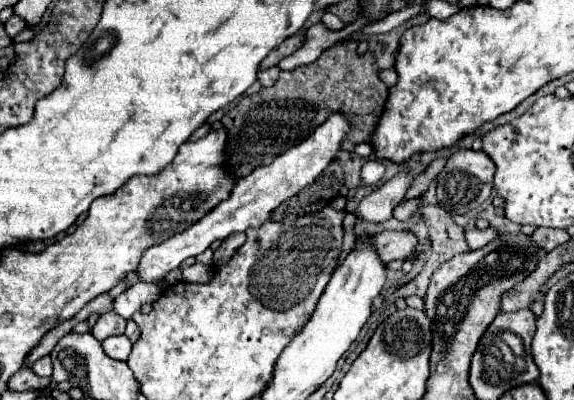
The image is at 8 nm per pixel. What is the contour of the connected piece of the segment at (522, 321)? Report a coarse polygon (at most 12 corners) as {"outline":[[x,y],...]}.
{"outline":[[532,310],[500,312],[488,332],[512,332],[530,350],[536,332]]}

